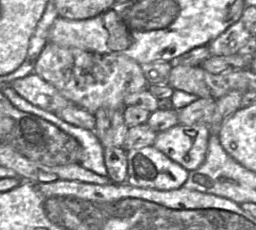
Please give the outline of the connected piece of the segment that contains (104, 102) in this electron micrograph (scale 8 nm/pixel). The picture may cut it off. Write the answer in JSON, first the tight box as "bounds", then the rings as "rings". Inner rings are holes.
{"bounds":[34,42,149,115],"rings":[[[47,42],[39,54],[34,66],[34,73],[53,85],[69,101],[93,115],[100,108],[122,110],[126,106],[124,104],[126,96],[147,90],[147,86],[149,85],[140,68],[140,64],[127,56],[119,54],[98,54],[79,48],[59,46],[52,42]]]}

